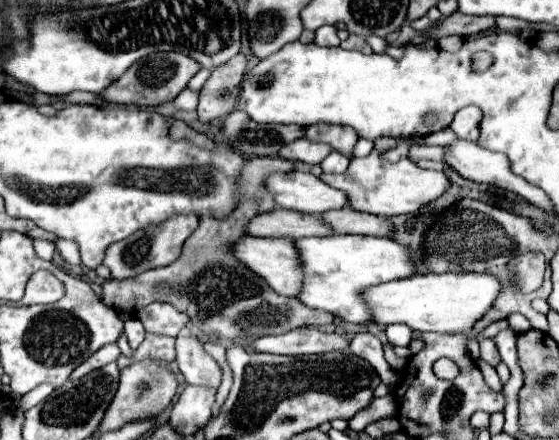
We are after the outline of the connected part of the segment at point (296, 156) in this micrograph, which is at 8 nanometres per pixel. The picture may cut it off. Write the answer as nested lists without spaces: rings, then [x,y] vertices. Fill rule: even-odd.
[[[302,137],[302,139],[296,139],[294,143],[288,143],[286,147],[282,147],[280,157],[288,159],[288,161],[302,161],[302,163],[316,165],[316,163],[320,163],[332,151],[334,149],[328,143],[310,141],[306,137]]]

